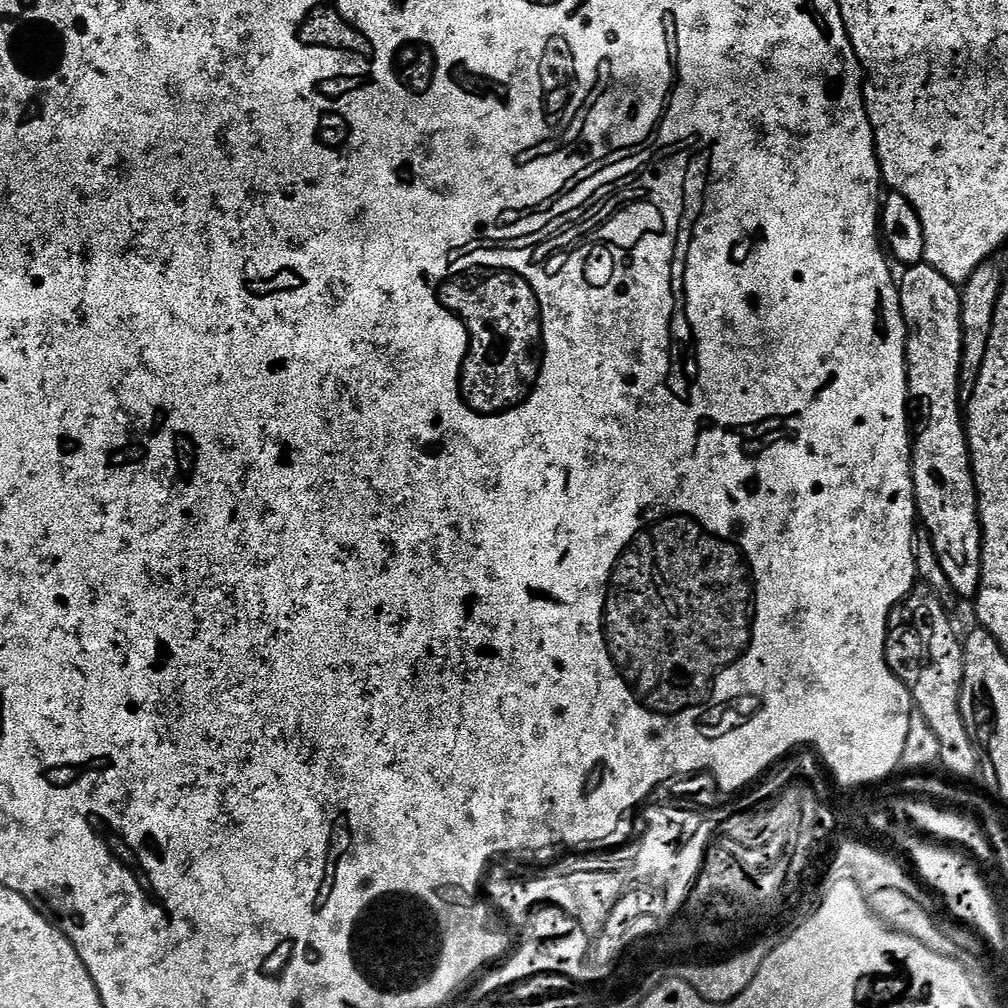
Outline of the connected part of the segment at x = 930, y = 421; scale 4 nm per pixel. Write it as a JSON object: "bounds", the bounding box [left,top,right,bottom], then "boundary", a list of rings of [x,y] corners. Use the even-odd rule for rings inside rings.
{"bounds":[898,262,984,598],"boundary":[[[923,262],[911,265],[905,272],[908,273],[904,277],[902,275],[899,277],[898,287],[900,289],[900,308],[904,311],[904,324],[908,328],[908,391],[913,401],[925,400],[928,403],[928,417],[924,420],[924,429],[920,433],[918,431],[915,433],[912,446],[912,477],[916,487],[916,510],[923,527],[934,542],[934,550],[942,562],[942,570],[946,570],[946,578],[950,582],[952,592],[955,595],[972,598],[980,591],[980,579],[982,578],[982,566],[984,565],[984,537],[980,526],[980,498],[976,495],[976,476],[972,472],[972,453],[968,446],[966,412],[962,407],[960,398],[960,367],[962,366],[961,289],[957,285],[950,283],[942,274],[938,274],[938,270],[934,270]]]}

